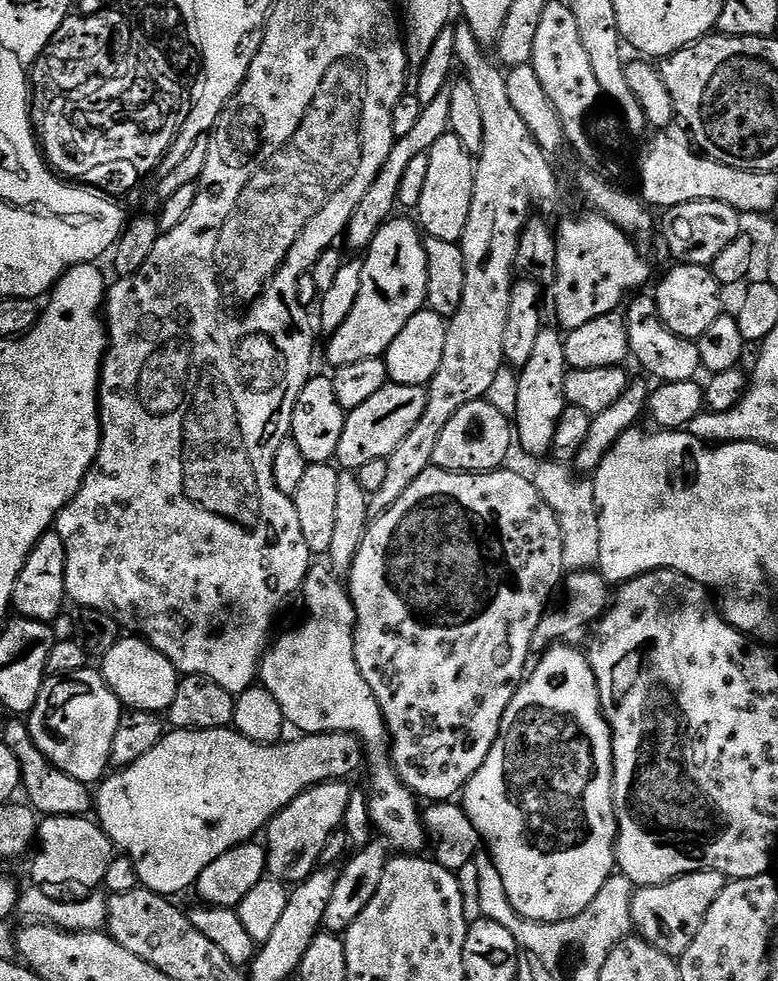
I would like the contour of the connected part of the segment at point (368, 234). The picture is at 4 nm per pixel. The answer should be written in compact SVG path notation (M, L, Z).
M447 91L438 94L434 102L423 105L421 117L418 118L410 134L393 143L378 178L374 178L370 190L366 192L366 198L362 198L362 202L358 204L348 223L346 241L348 240L349 246L354 251L360 252L359 254L367 253L369 246L374 242L374 234L378 234L381 226L393 219L395 212L392 211L397 211L398 208L398 190L402 186L402 178L410 162L414 162L414 158L427 154L434 146L434 142L438 142L438 138L442 138L450 130L450 104L451 95Z

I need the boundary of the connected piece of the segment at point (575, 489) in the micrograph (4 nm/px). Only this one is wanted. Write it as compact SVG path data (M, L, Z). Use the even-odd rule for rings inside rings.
M557 460L543 461L533 482L543 500L555 512L563 538L563 562L569 571L589 571L599 565L599 508L592 480L579 476L569 465Z

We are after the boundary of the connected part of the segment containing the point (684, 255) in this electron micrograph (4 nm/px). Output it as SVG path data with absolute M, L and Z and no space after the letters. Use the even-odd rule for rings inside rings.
M682 202L682 206L667 209L658 220L658 232L664 235L664 244L677 264L693 264L707 268L714 258L742 235L741 213L734 211L726 202Z

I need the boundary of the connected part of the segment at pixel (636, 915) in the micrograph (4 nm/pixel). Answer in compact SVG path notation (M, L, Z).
M691 872L685 876L676 876L664 884L640 886L632 894L632 926L635 935L650 942L650 946L658 946L662 954L684 955L685 950L698 938L698 930L702 930L702 922L706 922L706 914L710 914L710 906L722 894L726 877L717 872Z

